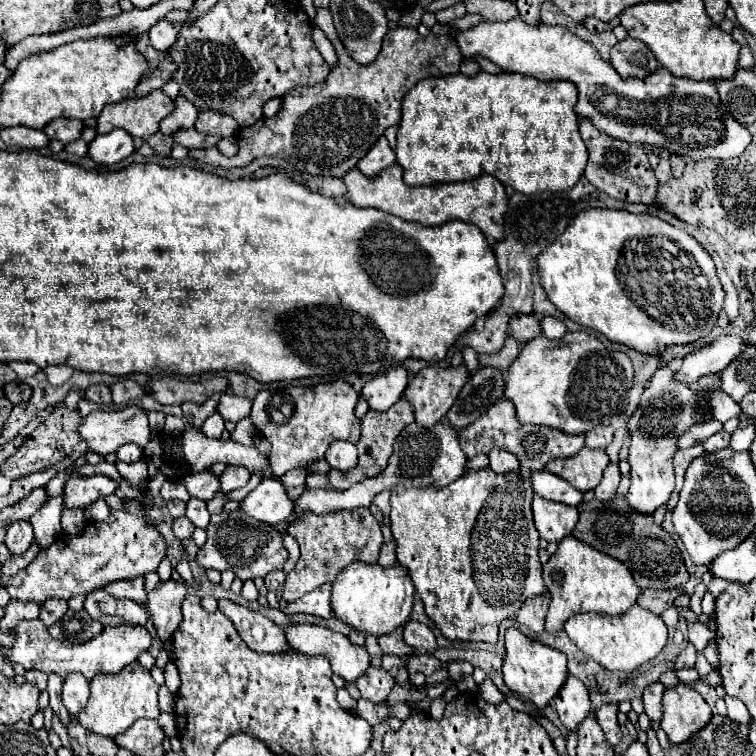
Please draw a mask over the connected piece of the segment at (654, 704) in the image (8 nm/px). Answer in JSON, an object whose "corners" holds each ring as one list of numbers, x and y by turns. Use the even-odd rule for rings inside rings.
{"corners":[[660,682,644,688,644,712,650,716,650,720,662,720,662,692,664,686]]}

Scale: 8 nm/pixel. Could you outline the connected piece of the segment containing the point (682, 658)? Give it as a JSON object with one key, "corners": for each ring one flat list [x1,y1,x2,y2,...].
{"corners":[[686,644,686,648,678,654,674,668,676,670,680,670,680,668,694,668,694,662,696,662,696,648,692,644]]}

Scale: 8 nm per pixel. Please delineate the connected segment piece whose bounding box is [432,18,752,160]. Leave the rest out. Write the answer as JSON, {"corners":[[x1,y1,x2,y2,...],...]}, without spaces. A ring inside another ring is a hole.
{"corners":[[520,18,508,20,508,22,480,22,478,26,472,26,468,30,458,30,452,26,436,24,432,28,432,34,436,36,450,36,456,40,462,58,466,60,476,60,486,58,494,64,498,64,506,72,518,72,526,76,534,76,536,80,570,80,578,88,578,104,576,112,578,116,590,118,596,128,602,132,616,136,626,142,636,142,636,144,648,144,656,148,666,148,674,154,688,156,692,160,700,158,736,158,740,156,746,146,750,144,752,136,744,126,734,122,734,118,728,114,728,110,720,104,718,92,712,82,698,82,698,80,688,80,682,76,674,76,666,68,658,68,652,76,646,80,624,80,620,78,614,68,600,58,600,54,582,38,574,36,562,26,530,26,522,22]]}

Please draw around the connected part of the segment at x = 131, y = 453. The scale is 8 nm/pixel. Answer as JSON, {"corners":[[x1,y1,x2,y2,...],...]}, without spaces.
{"corners":[[124,444,116,456,122,460,122,462,136,462,136,460,142,460,142,448,136,446,136,444]]}

